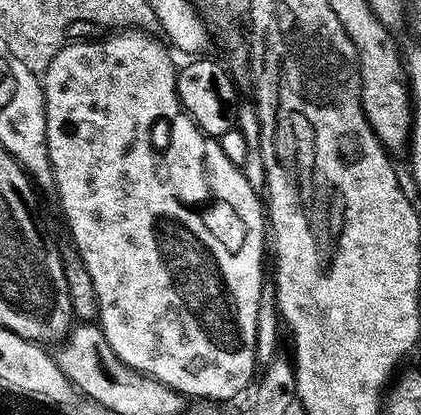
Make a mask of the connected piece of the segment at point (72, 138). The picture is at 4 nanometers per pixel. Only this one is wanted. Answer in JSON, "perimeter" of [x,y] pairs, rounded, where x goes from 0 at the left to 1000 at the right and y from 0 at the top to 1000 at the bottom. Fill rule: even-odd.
{"perimeter":[[[271,70],[259,77],[264,84],[252,84],[245,94],[204,94],[197,104],[159,101],[157,108],[133,128],[133,137],[124,140],[107,181],[97,183],[102,234],[109,239],[112,364],[114,378],[121,383],[131,427],[128,460],[133,470],[138,470],[140,494],[147,496],[147,518],[157,525],[154,554],[169,573],[176,576],[181,600],[190,605],[200,639],[207,641],[209,660],[219,672],[219,687],[226,689],[226,706],[233,718],[230,776],[240,786],[257,831],[266,831],[266,851],[276,851],[276,860],[285,860],[285,870],[295,870],[295,880],[304,880],[314,892],[335,894],[340,904],[359,904],[363,913],[375,913],[385,923],[394,923],[411,942],[430,947],[435,957],[463,952],[470,961],[556,961],[591,928],[594,911],[599,911],[599,923],[608,904],[610,737],[618,735],[618,706],[627,675],[627,660],[622,660],[622,612],[627,612],[629,605],[634,612],[637,605],[637,528],[627,516],[627,489],[613,482],[613,470],[603,463],[601,446],[584,434],[584,422],[575,414],[577,405],[563,393],[542,388],[542,378],[532,378],[532,359],[527,357],[525,342],[513,354],[499,354],[499,451],[508,451],[508,499],[499,499],[499,508],[489,508],[489,528],[480,528],[480,516],[461,518],[461,508],[442,508],[442,499],[423,499],[423,489],[413,489],[413,480],[404,480],[404,460],[394,460],[394,451],[385,451],[385,441],[375,441],[375,431],[366,431],[366,393],[356,393],[356,357],[363,354],[361,340],[356,337],[356,313],[363,306],[363,296],[375,287],[404,287],[406,282],[420,280],[428,267],[428,251],[420,224],[423,173],[411,142],[416,135],[406,130],[397,106],[387,101],[382,92],[375,92],[378,96],[363,94],[352,77],[356,75],[347,70]]]}

